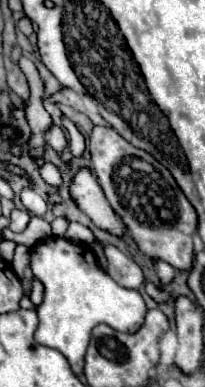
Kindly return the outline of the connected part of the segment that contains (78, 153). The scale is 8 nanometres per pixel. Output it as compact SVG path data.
M64 117L64 121L62 121L62 125L64 125L64 129L68 131L68 135L70 135L70 153L72 153L72 159L78 159L78 157L82 157L84 155L84 135L78 131L78 127L70 121L70 119L66 119Z

